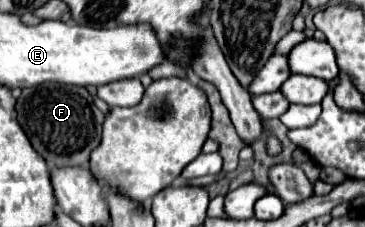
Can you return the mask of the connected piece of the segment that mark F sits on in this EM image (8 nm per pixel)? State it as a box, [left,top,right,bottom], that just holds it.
[16,84,104,166]

